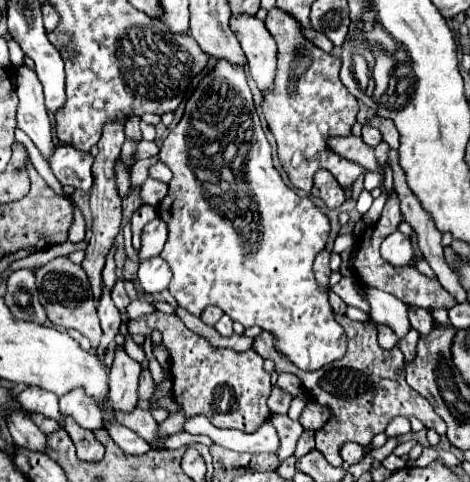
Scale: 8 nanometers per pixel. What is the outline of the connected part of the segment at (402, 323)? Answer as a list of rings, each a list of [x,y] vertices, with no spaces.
[[[368,289],[364,291],[370,303],[370,317],[378,325],[388,325],[398,339],[402,339],[410,331],[408,321],[408,305],[400,303],[394,295],[388,295],[384,291]]]

